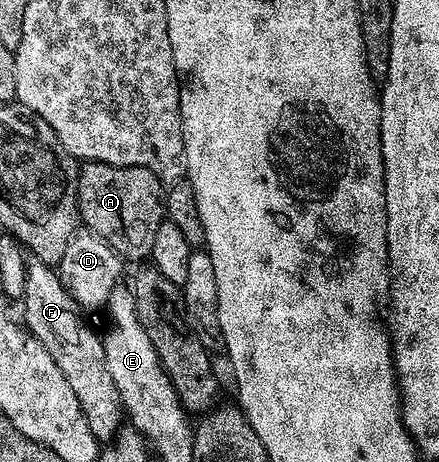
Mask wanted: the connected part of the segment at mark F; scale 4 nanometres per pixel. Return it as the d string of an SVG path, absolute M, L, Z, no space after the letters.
M27 260L24 295L20 299L20 305L21 320L25 328L44 345L48 355L52 355L56 367L60 367L64 379L68 379L76 399L80 399L88 427L92 427L92 433L96 435L98 442L113 442L118 430L123 428L124 410L120 391L116 391L116 383L112 383L112 374L108 371L108 359L104 355L99 330L94 330L82 318L82 306L76 303L76 299L72 299L57 272L42 261Z

